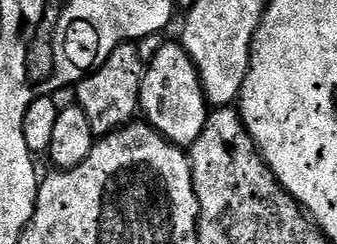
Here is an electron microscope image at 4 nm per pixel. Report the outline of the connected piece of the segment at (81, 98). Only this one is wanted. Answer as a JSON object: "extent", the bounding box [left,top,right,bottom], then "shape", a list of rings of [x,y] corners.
{"extent":[75,41,146,137],"shape":[[[132,41],[119,43],[114,53],[106,57],[102,66],[97,67],[91,75],[76,84],[75,102],[84,110],[86,117],[90,117],[90,129],[97,137],[109,135],[111,131],[126,127],[137,118],[145,70],[146,64],[140,56],[139,46]]]}

